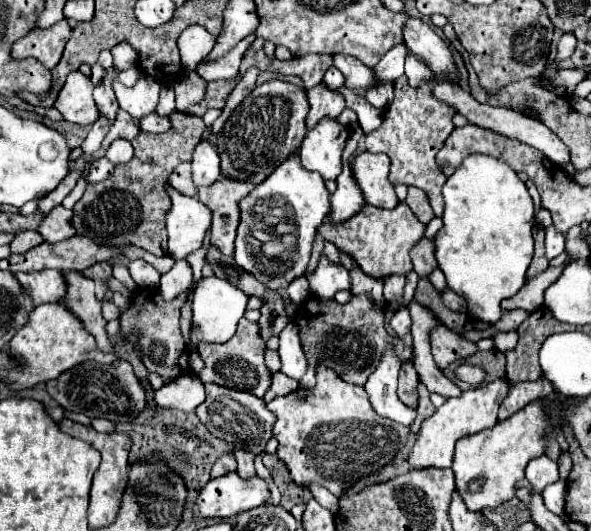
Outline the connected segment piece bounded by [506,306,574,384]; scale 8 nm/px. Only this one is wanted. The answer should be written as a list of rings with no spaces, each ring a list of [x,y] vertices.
[[[548,308],[534,310],[518,328],[518,346],[506,352],[506,372],[512,384],[522,380],[538,380],[542,378],[538,366],[538,350],[544,340],[558,332],[570,332],[574,326],[558,322]]]

